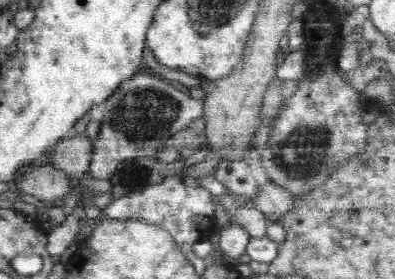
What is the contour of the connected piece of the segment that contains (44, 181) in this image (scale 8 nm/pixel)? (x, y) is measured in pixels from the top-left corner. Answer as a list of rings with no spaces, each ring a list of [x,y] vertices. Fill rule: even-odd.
[[[47,163],[47,165],[25,171],[23,179],[17,181],[17,185],[21,192],[28,193],[47,204],[47,202],[66,197],[72,189],[69,181],[67,174],[61,168],[51,167]]]

